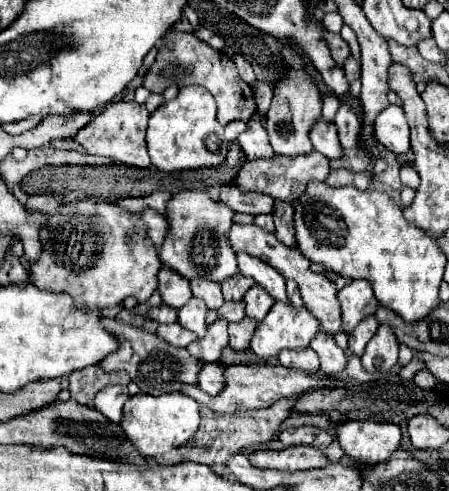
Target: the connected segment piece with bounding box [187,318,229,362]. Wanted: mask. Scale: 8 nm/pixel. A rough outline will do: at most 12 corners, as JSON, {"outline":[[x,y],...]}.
{"outline":[[217,318],[187,350],[201,362],[219,362],[229,344],[227,320]]}

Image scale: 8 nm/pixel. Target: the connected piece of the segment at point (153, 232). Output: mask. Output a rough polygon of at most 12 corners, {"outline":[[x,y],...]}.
{"outline":[[151,208],[141,212],[149,238],[161,246],[167,234],[167,218]]}

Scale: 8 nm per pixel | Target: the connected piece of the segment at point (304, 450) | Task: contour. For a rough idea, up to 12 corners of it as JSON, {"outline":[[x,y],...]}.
{"outline":[[291,446],[249,454],[259,468],[309,470],[325,468],[319,448]]}

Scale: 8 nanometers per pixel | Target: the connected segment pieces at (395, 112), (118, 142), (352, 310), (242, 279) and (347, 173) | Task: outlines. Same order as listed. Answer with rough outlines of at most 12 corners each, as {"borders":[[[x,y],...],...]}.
{"borders":[[[399,106],[377,116],[375,138],[397,156],[411,152]],[[119,100],[73,140],[127,166],[151,164],[149,112]],[[367,280],[341,288],[339,302],[347,334],[379,308]],[[235,274],[223,282],[225,300],[243,300],[255,284],[253,278]],[[345,168],[333,170],[329,186],[353,184],[353,172]]]}

